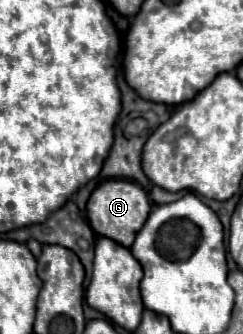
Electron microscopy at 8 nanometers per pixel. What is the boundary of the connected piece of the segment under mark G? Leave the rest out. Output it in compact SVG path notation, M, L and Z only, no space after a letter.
M108 180L106 184L100 184L88 200L88 222L92 230L98 236L110 238L118 242L124 248L130 248L138 230L144 226L148 214L150 214L150 200L146 192L138 184L130 184L126 180Z

